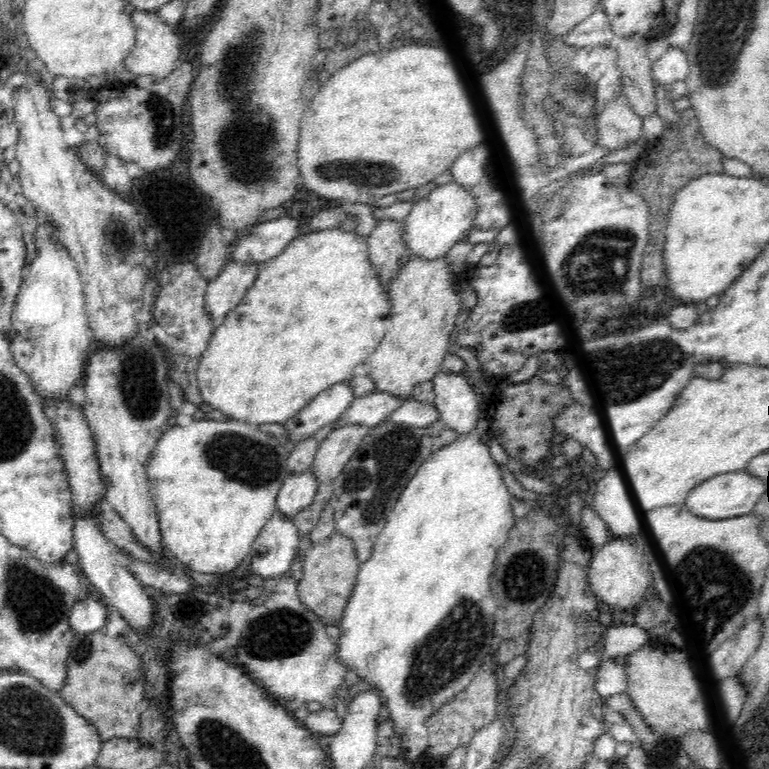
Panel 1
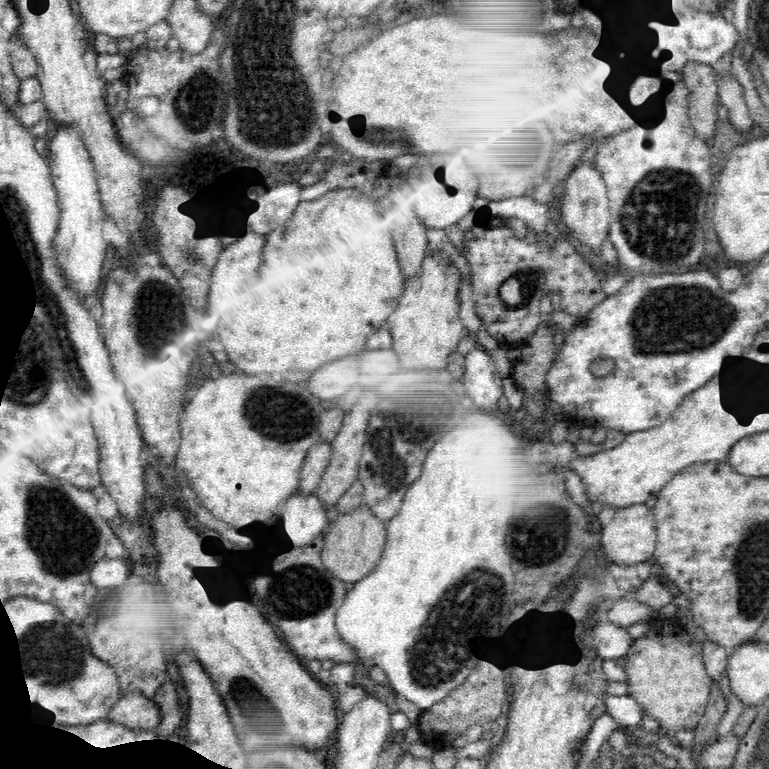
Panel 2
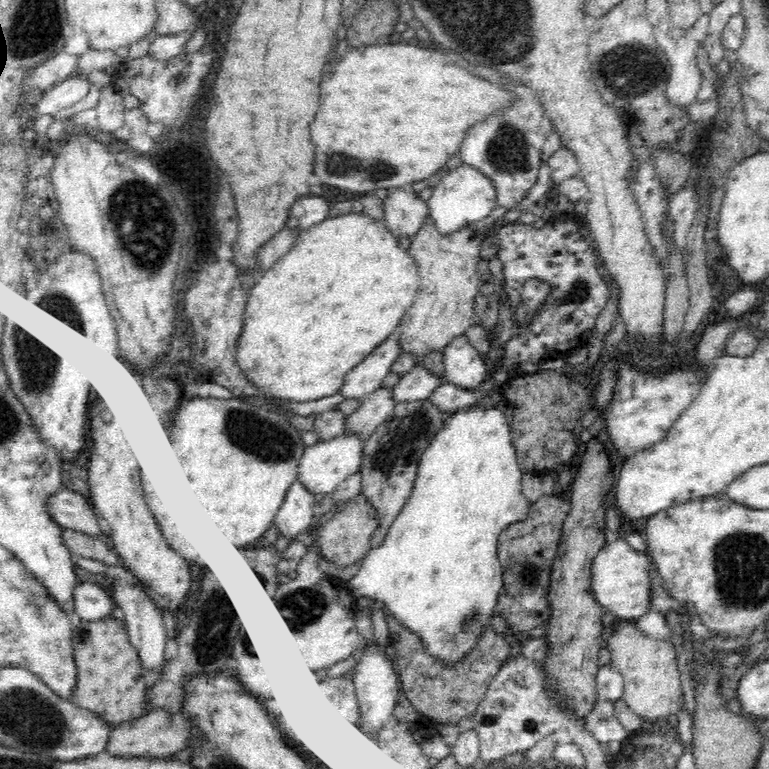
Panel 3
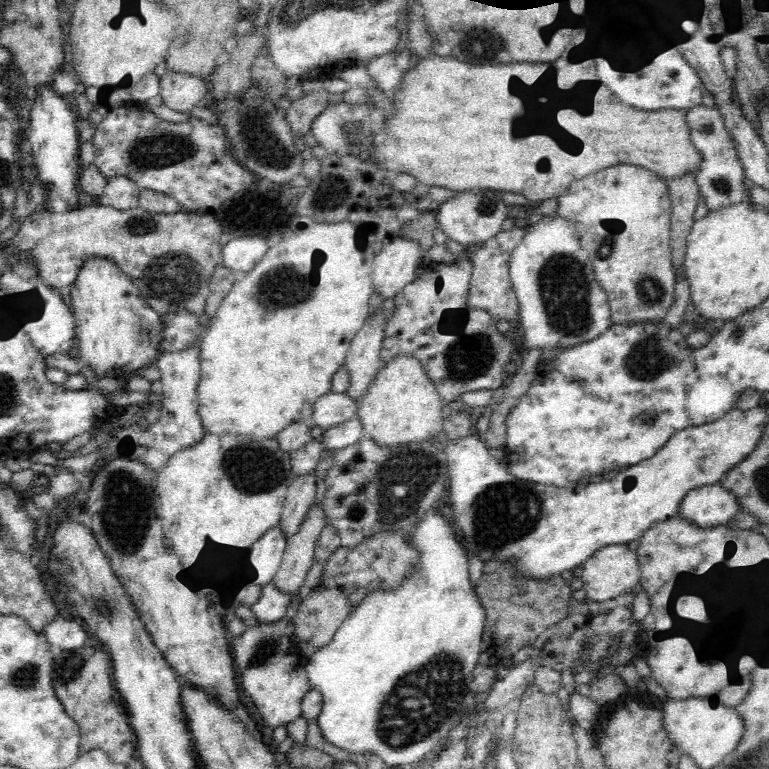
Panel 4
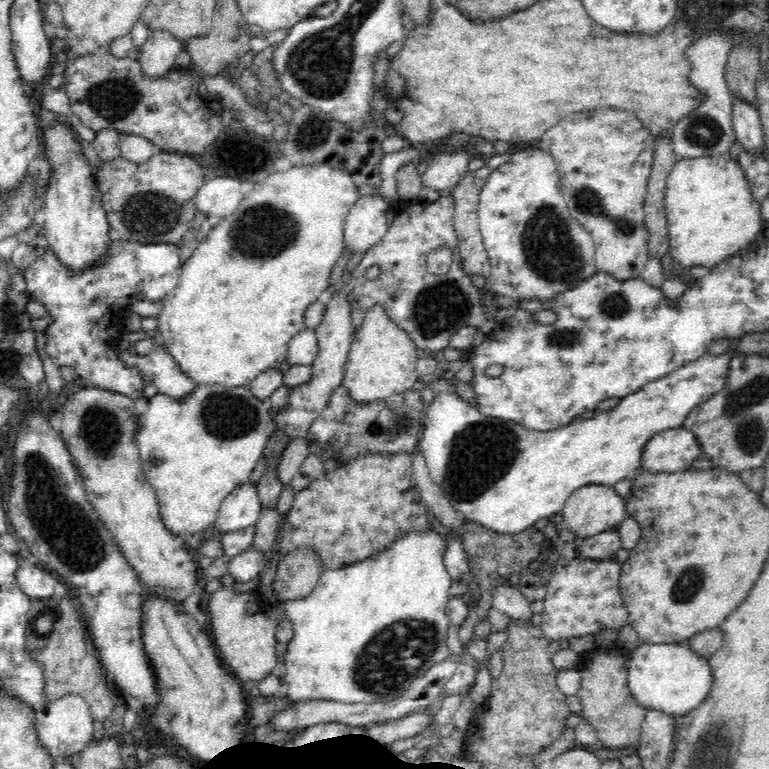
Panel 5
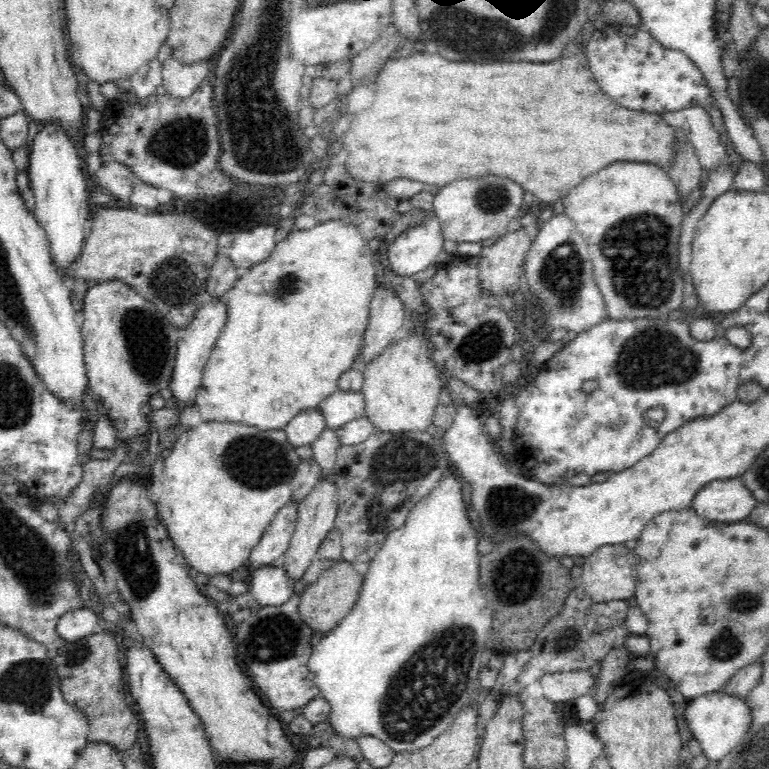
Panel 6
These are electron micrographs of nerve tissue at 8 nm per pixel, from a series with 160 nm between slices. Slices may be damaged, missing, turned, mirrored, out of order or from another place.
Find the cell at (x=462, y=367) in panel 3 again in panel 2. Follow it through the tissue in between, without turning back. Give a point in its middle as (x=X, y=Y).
(x=480, y=377)

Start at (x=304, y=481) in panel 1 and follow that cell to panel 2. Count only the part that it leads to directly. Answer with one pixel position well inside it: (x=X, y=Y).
(x=317, y=460)

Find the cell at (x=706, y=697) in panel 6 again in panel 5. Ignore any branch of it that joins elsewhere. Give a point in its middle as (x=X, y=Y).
(x=671, y=679)

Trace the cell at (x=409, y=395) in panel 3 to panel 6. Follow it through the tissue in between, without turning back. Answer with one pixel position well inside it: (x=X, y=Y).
(x=342, y=407)

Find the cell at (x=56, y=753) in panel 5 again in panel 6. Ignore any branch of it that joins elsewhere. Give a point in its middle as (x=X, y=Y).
(x=100, y=766)

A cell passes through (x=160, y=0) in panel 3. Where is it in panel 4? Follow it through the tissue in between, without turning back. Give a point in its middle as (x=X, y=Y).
(x=182, y=92)

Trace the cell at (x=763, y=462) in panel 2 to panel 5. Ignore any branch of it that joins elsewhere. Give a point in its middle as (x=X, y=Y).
(x=672, y=450)

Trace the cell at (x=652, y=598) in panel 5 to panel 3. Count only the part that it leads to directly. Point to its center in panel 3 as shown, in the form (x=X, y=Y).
(x=736, y=565)

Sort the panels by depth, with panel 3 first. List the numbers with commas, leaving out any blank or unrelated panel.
3, 1, 2, 6, 4, 5

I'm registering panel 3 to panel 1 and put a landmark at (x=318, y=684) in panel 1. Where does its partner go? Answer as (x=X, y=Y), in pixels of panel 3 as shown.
(x=333, y=665)

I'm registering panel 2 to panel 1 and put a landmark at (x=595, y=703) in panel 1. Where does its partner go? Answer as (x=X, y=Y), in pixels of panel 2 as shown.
(x=604, y=668)

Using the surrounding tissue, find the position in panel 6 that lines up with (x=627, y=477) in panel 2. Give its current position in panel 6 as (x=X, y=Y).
(x=605, y=518)

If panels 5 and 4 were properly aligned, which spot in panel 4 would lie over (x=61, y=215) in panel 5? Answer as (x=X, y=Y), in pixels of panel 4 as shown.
(x=81, y=276)

